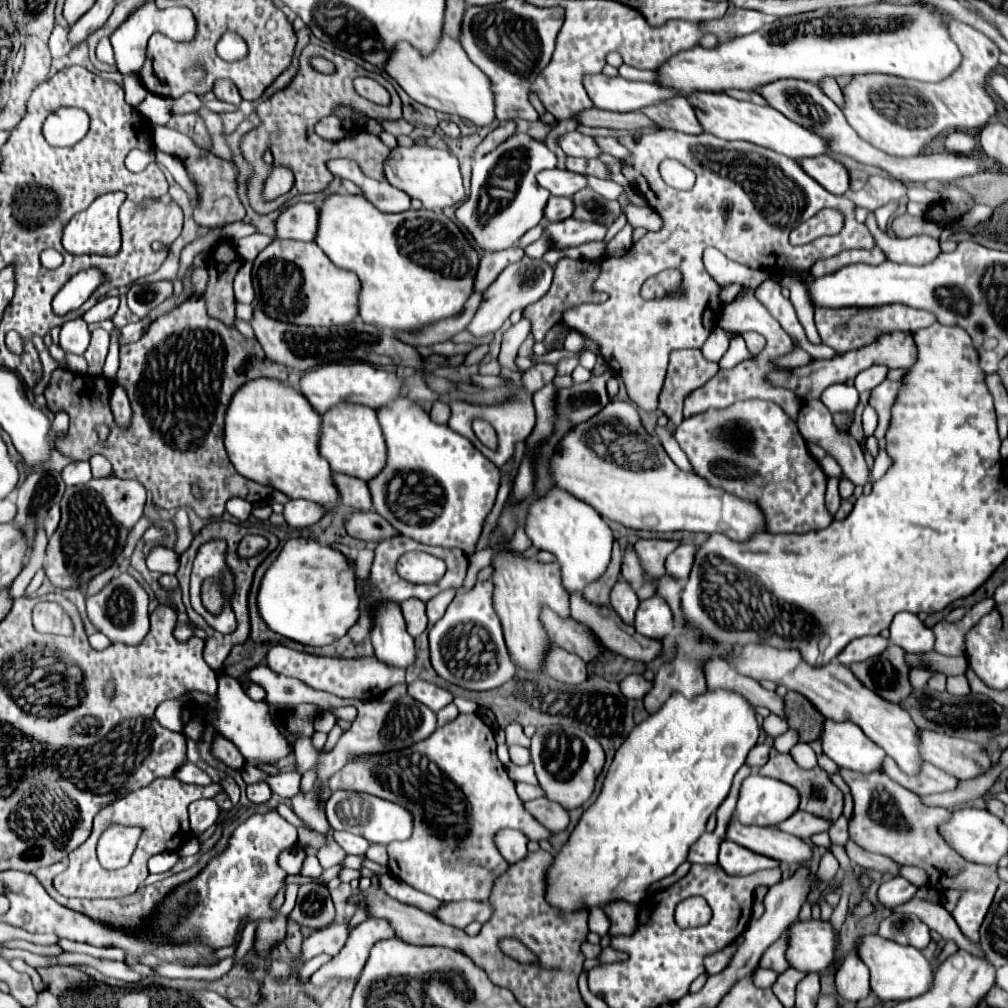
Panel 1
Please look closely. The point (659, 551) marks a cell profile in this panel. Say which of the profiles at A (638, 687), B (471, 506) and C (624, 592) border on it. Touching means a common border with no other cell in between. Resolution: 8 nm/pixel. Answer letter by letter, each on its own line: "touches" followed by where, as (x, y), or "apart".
A: apart
B: apart
C: apart

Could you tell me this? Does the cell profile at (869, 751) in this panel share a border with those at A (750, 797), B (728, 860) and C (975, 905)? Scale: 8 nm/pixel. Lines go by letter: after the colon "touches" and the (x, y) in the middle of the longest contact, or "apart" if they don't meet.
A: apart
B: apart
C: touches (859, 770)

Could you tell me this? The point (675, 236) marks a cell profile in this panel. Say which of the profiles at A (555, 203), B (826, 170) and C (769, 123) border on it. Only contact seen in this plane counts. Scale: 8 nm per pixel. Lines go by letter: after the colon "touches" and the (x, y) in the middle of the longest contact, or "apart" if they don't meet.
A: apart
B: touches (816, 180)
C: touches (750, 142)

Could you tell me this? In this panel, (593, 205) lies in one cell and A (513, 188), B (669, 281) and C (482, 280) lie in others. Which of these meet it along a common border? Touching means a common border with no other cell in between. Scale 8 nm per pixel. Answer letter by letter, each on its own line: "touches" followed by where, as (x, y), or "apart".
A: apart
B: apart
C: apart

